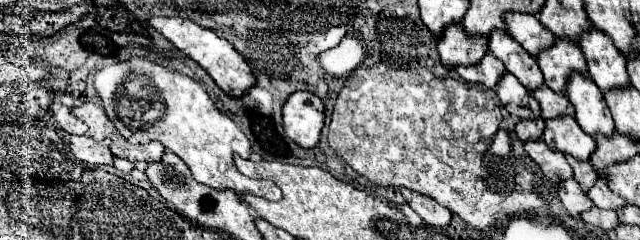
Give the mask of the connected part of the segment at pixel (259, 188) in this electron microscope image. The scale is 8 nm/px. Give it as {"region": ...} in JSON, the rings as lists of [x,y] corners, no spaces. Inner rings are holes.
{"region":[[[132,56],[114,66],[106,66],[98,70],[94,78],[98,80],[94,88],[102,100],[106,116],[132,144],[144,144],[148,140],[162,142],[188,164],[198,182],[210,188],[230,188],[236,190],[236,194],[248,192],[268,200],[282,198],[282,192],[274,182],[251,179],[238,172],[232,156],[250,156],[250,140],[230,116],[216,108],[198,80],[160,66],[146,56]]]}

